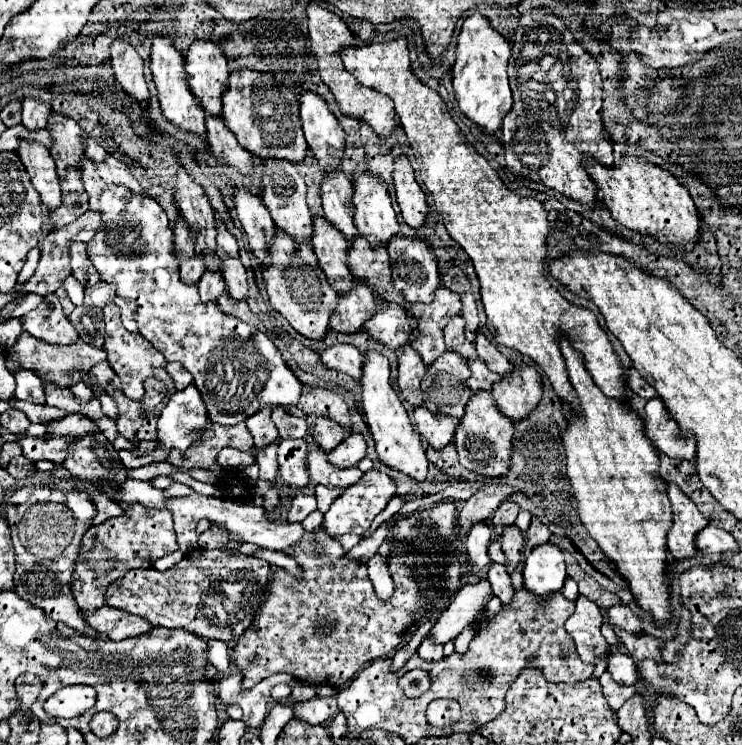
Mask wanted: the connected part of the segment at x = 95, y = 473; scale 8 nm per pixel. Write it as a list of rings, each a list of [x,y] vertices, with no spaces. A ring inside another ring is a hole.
[[[102,431],[76,437],[72,443],[68,443],[62,465],[72,473],[72,477],[94,483],[122,483],[128,477],[126,467],[118,461],[118,451]]]

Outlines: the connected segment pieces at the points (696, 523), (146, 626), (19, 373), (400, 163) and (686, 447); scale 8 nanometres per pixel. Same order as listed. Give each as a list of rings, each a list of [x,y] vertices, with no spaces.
[[[668,483],[668,497],[672,503],[672,513],[674,513],[674,521],[668,531],[668,549],[674,559],[694,557],[696,531],[704,529],[708,521],[698,511],[696,503],[686,493],[682,493],[680,487],[676,487],[676,483]]]
[[[110,605],[100,607],[92,615],[84,615],[84,619],[100,633],[108,635],[112,641],[122,641],[128,637],[138,637],[152,631],[152,625],[148,619],[140,615],[132,615],[122,609],[114,609]]]
[[[18,367],[14,371],[14,379],[16,379],[16,391],[14,391],[14,397],[16,399],[22,399],[22,401],[30,401],[30,403],[36,403],[36,405],[44,405],[44,389],[42,389],[42,383],[40,379],[24,369],[24,367]]]
[[[400,155],[396,159],[392,181],[394,181],[394,191],[396,191],[396,201],[402,211],[402,219],[410,227],[422,225],[426,219],[426,213],[428,213],[426,195],[420,189],[420,185],[416,183],[414,169],[406,155]]]
[[[654,397],[644,407],[644,435],[656,445],[658,451],[676,459],[694,459],[696,441],[692,437],[680,437],[676,421],[664,411],[660,397]]]

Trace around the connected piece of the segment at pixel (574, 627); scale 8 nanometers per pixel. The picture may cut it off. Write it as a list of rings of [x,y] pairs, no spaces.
[[[578,595],[574,603],[576,611],[566,621],[566,631],[572,635],[580,659],[596,665],[596,657],[608,655],[608,643],[600,633],[602,613],[598,605],[584,595]]]

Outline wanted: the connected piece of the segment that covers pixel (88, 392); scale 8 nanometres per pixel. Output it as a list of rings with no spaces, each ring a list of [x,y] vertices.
[[[78,381],[76,385],[72,385],[70,387],[70,391],[74,393],[74,397],[76,399],[80,399],[82,403],[88,403],[88,401],[92,401],[94,399],[94,391],[84,383],[84,381]]]

